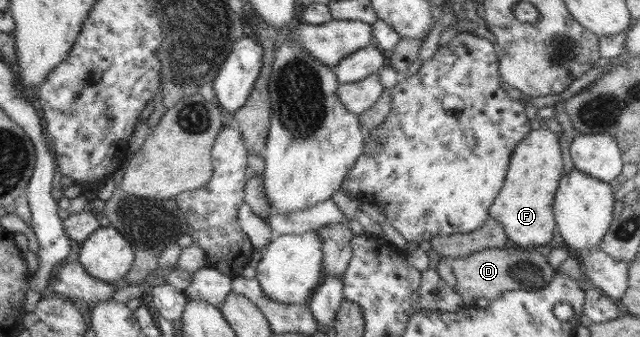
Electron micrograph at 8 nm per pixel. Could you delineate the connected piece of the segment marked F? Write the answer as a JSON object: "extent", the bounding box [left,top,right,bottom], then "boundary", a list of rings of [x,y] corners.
{"extent":[488,127,563,249],"boundary":[[[545,127],[532,130],[516,145],[510,156],[503,186],[488,212],[494,220],[503,225],[509,241],[516,243],[519,248],[536,249],[552,241],[556,229],[554,196],[563,171],[559,135],[556,133]]]}

